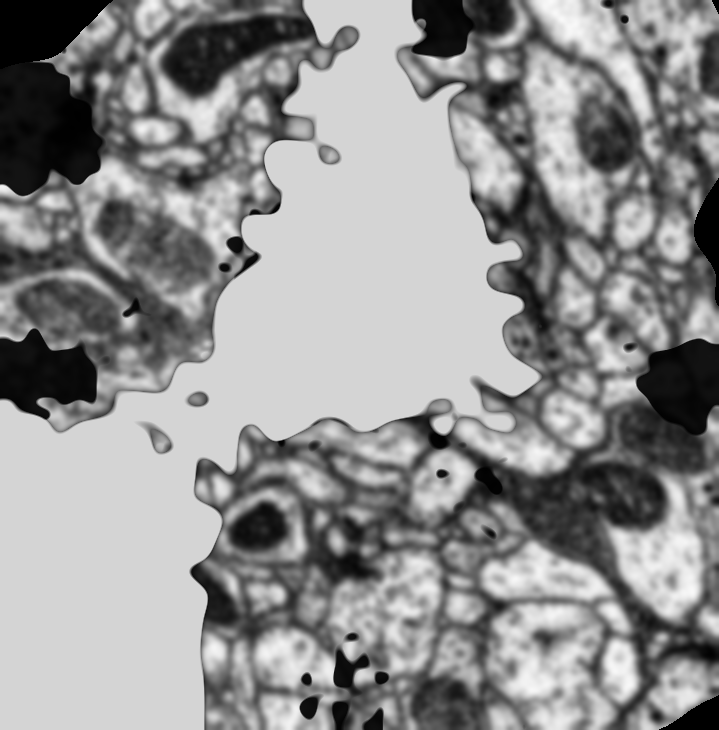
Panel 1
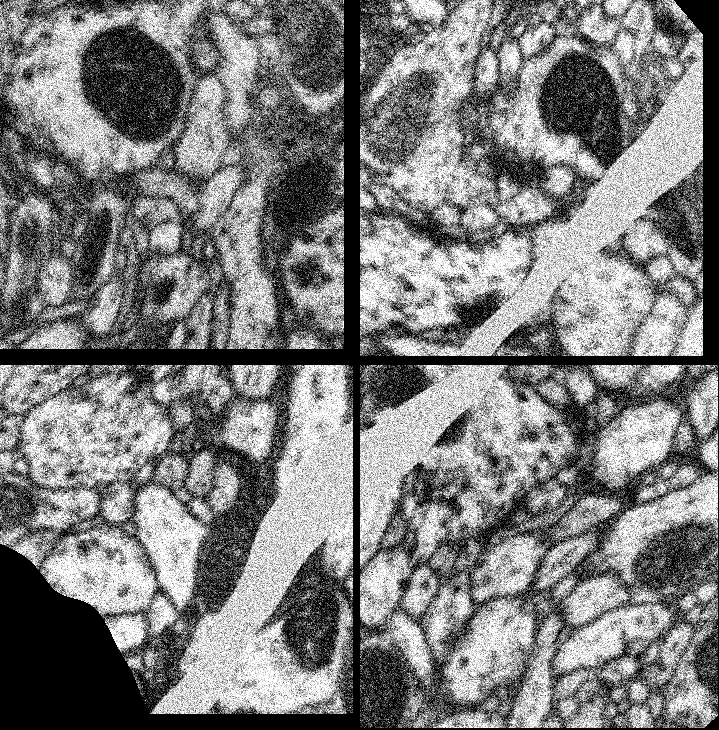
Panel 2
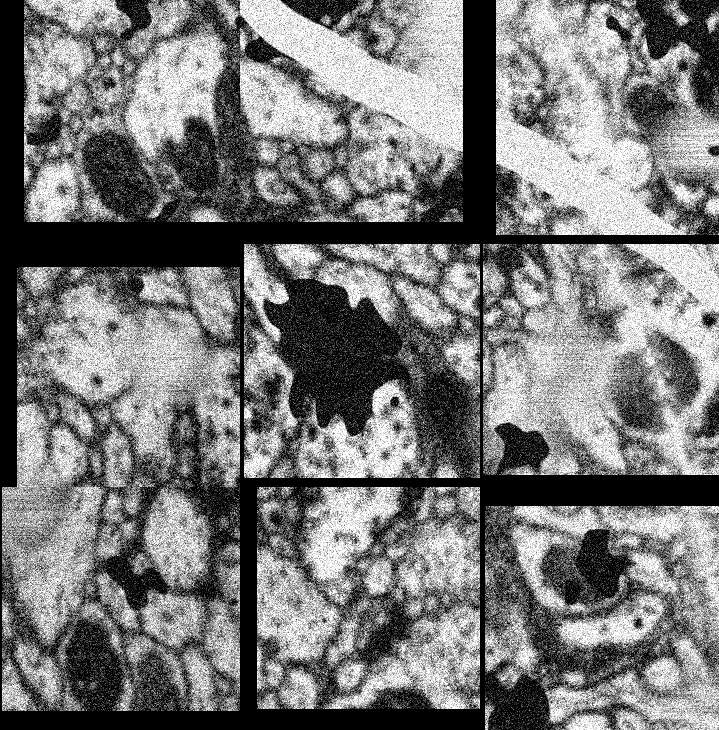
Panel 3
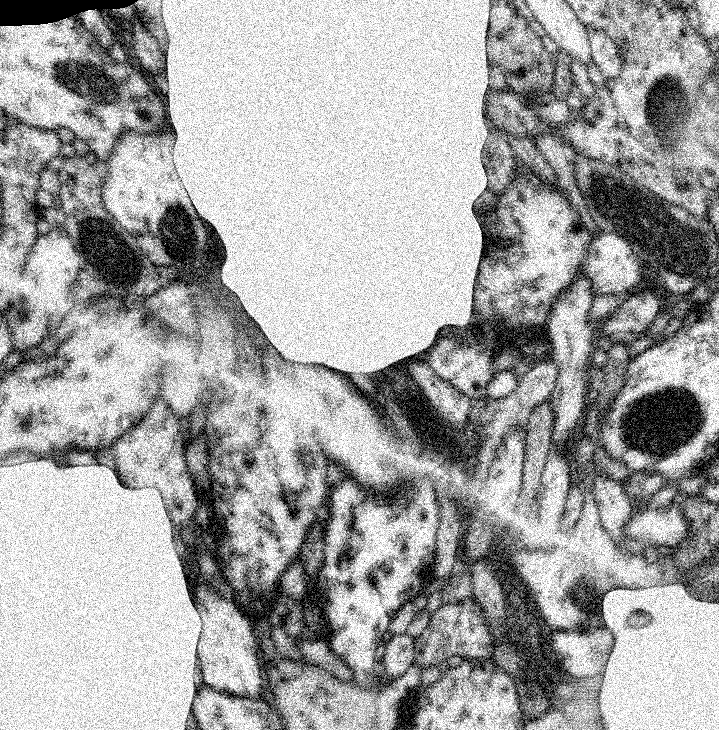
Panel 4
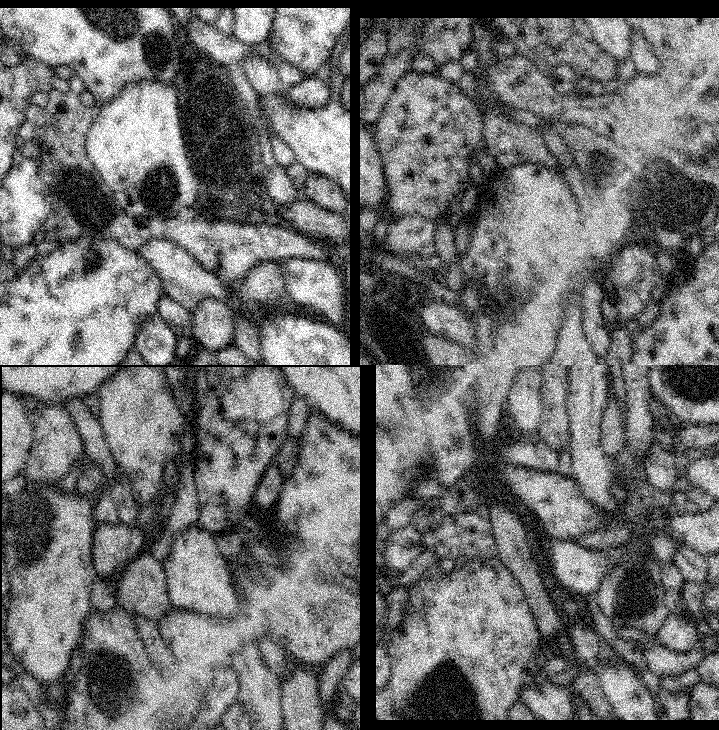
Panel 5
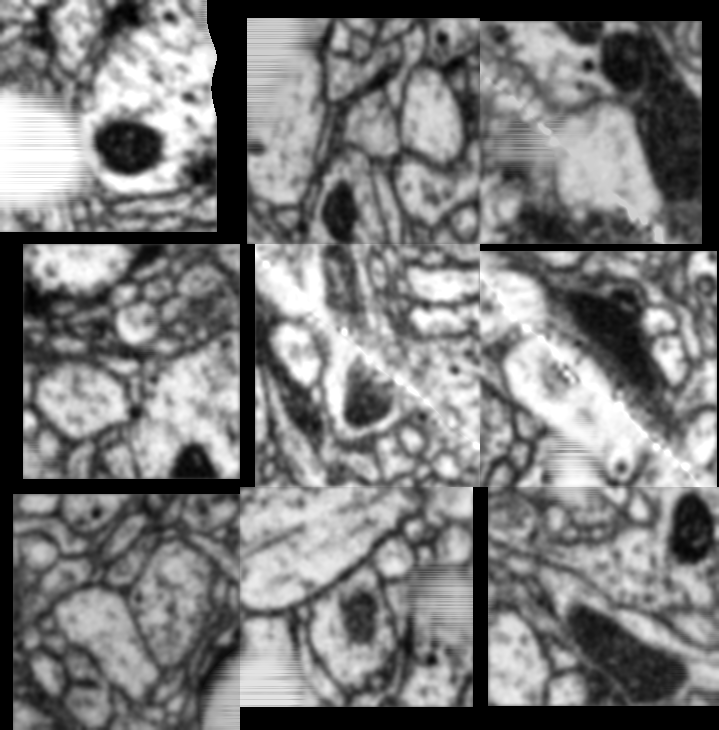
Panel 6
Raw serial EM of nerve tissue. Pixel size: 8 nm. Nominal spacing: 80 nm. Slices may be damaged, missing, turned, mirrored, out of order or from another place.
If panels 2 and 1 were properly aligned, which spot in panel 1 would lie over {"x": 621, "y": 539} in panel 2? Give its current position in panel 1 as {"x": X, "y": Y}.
{"x": 570, "y": 176}

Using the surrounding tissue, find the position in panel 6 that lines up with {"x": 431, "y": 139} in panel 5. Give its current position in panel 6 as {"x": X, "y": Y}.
{"x": 183, "y": 599}

